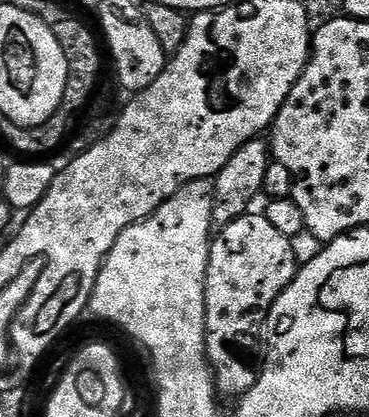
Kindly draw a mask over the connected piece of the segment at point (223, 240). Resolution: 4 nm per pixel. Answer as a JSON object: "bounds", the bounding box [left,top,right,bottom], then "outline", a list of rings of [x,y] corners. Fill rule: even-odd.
{"bounds":[204,214,298,398],"outline":[[[249,214],[230,222],[219,229],[218,235],[211,241],[204,283],[206,350],[216,391],[221,397],[239,398],[254,386],[257,369],[252,369],[247,354],[236,352],[235,346],[228,344],[228,340],[244,340],[259,328],[261,331],[274,302],[297,274],[298,265],[291,244],[291,239],[278,234],[278,230],[274,230],[262,214]]]}

